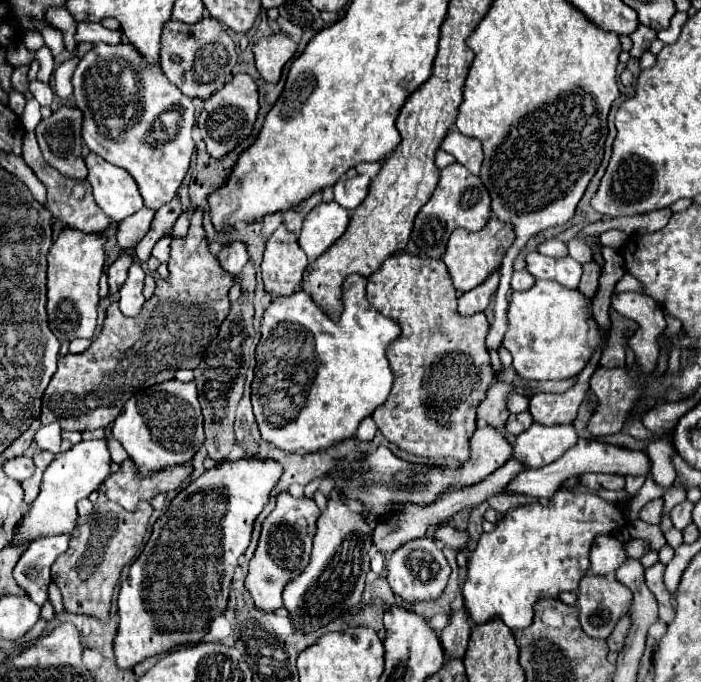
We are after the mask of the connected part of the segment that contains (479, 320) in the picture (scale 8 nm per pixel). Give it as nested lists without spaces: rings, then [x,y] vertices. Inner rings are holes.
[[[396,254],[396,256],[390,256],[388,260],[384,260],[382,268],[376,270],[372,276],[368,276],[368,288],[366,288],[366,298],[368,302],[386,318],[394,320],[398,326],[400,326],[400,336],[394,338],[394,342],[388,344],[386,348],[386,358],[390,362],[390,368],[392,368],[392,374],[394,374],[394,386],[392,386],[392,392],[388,394],[386,402],[382,406],[378,406],[378,410],[374,410],[372,418],[378,426],[378,430],[392,442],[396,444],[400,450],[408,452],[408,454],[414,454],[414,456],[422,456],[422,458],[428,458],[432,460],[434,464],[442,464],[442,462],[468,462],[470,460],[470,438],[472,434],[476,432],[476,410],[478,410],[478,404],[486,398],[490,386],[494,382],[500,380],[500,372],[494,372],[492,366],[490,366],[490,354],[486,350],[486,336],[488,336],[488,330],[490,330],[490,324],[484,316],[484,312],[478,312],[470,318],[462,318],[457,312],[457,297],[456,289],[452,285],[452,280],[448,273],[448,268],[442,260],[430,260],[430,258],[422,258],[422,256],[412,256],[412,254]]]

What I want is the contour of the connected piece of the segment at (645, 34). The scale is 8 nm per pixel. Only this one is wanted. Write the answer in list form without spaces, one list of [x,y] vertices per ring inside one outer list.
[[[638,26],[636,30],[634,30],[634,34],[630,34],[630,40],[632,40],[632,48],[630,48],[630,58],[640,58],[646,50],[648,50],[648,46],[650,46],[650,42],[656,39],[656,32],[654,30],[650,30],[648,26]]]

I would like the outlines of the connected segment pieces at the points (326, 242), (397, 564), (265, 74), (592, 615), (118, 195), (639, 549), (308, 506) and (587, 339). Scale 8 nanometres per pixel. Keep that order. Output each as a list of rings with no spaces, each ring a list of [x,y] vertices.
[[[322,202],[306,214],[298,244],[310,260],[316,260],[346,232],[348,222],[350,212],[346,208],[336,202]]]
[[[422,536],[416,540],[406,542],[404,546],[400,546],[398,550],[394,550],[386,562],[386,578],[392,586],[392,590],[402,596],[408,602],[422,602],[422,600],[434,600],[442,594],[446,582],[448,582],[448,574],[450,574],[450,566],[442,554],[442,550],[436,546],[436,542],[430,536]]]
[[[274,34],[274,36],[268,36],[268,38],[260,38],[254,46],[256,70],[260,72],[260,76],[266,82],[276,84],[282,76],[286,62],[294,54],[296,54],[296,44],[288,36]]]
[[[584,576],[578,590],[580,626],[592,638],[608,640],[616,622],[628,614],[632,592],[614,576]]]
[[[92,152],[86,158],[86,166],[94,200],[108,218],[122,222],[144,206],[138,184],[126,170],[120,170]]]
[[[630,540],[628,544],[626,544],[626,552],[628,552],[628,556],[630,558],[642,558],[646,552],[650,552],[650,544],[646,542],[646,540]]]
[[[282,490],[276,496],[276,508],[262,522],[262,534],[254,558],[250,560],[250,572],[246,576],[246,588],[252,594],[254,604],[266,612],[274,614],[282,608],[282,594],[288,582],[298,578],[310,562],[312,540],[316,534],[316,520],[320,518],[320,508],[312,498],[292,496],[288,490]]]
[[[536,280],[534,288],[514,292],[508,308],[508,332],[502,344],[514,356],[514,370],[526,380],[568,380],[578,376],[598,348],[608,346],[592,314],[592,298],[554,280]]]

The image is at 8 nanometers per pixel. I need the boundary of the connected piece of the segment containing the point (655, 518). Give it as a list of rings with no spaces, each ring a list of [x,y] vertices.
[[[662,498],[650,500],[650,502],[638,512],[638,518],[644,520],[644,522],[648,522],[648,524],[660,524],[660,520],[662,520],[662,506],[664,506],[664,500],[662,500]]]

